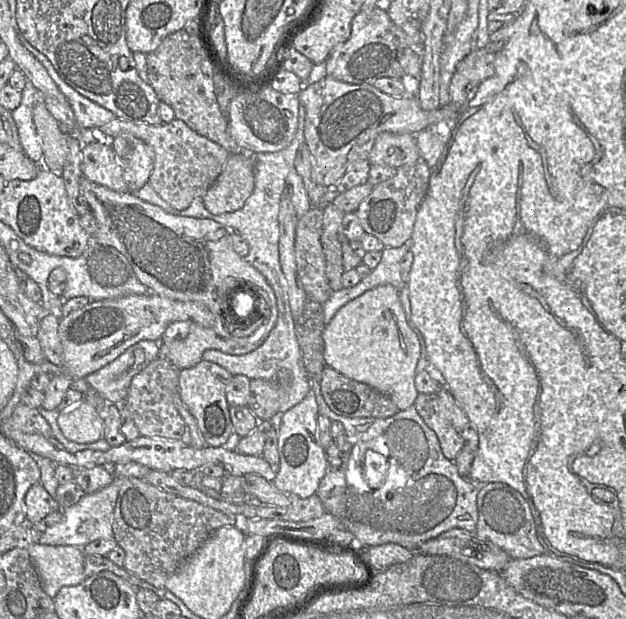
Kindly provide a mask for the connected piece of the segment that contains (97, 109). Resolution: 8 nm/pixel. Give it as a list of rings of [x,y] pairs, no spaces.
[[[16,32],[16,34],[23,47],[44,66],[49,76],[53,79],[60,91],[66,96],[75,115],[79,130],[98,130],[99,127],[116,117],[111,111],[84,97],[65,83],[57,74],[48,58],[34,47],[31,47],[29,42],[20,32]]]

